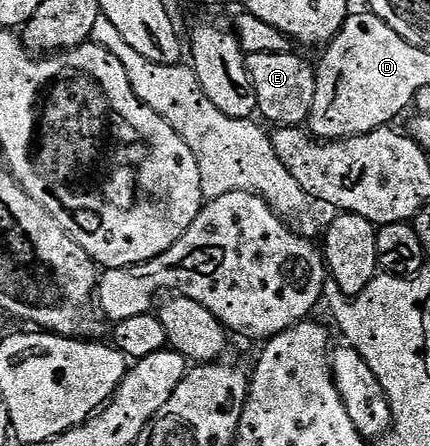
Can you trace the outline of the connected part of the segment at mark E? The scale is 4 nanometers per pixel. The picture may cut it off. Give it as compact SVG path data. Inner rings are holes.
M296 51L283 54L248 54L245 65L253 79L257 95L257 112L270 120L270 125L296 128L304 125L315 102L317 74L314 65L308 64Z

